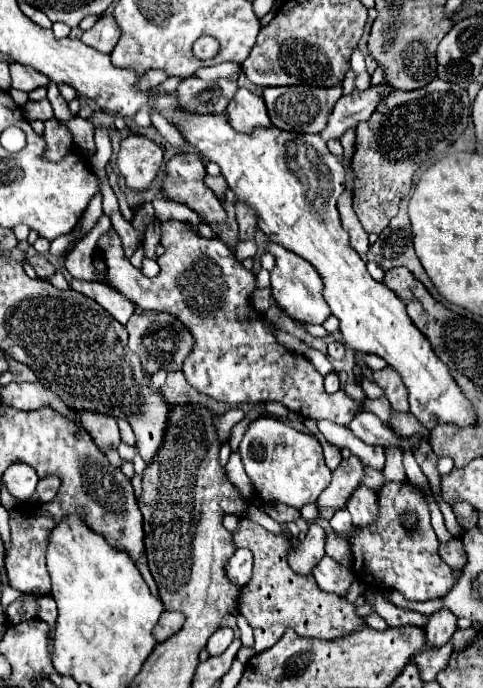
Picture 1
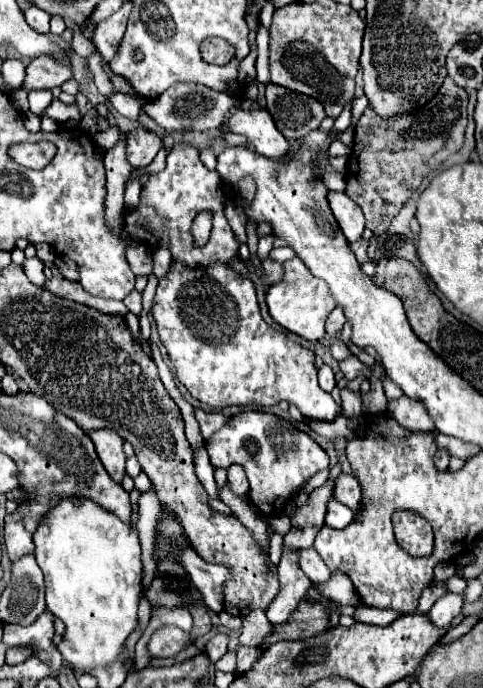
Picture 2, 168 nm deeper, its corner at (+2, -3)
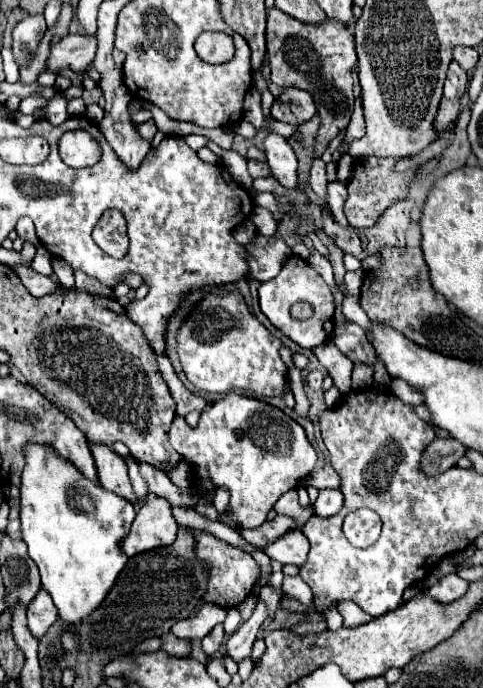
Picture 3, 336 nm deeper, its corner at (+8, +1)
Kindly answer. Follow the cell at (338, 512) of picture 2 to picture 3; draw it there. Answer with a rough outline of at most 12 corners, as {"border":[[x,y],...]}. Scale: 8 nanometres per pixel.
{"border":[[338,489],[320,491],[312,509],[318,517],[340,513],[344,495]]}

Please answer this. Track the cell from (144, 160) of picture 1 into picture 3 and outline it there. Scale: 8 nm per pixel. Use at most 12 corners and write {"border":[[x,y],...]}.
{"border":[[154,121],[136,125],[144,141],[152,141],[158,129]]}

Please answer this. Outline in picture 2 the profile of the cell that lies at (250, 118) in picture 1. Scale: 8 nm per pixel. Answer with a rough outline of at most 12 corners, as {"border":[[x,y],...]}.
{"border":[[240,109],[226,121],[256,153],[284,157],[290,143],[266,109]]}

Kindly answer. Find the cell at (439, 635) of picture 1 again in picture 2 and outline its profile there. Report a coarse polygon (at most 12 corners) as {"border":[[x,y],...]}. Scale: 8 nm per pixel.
{"border":[[464,593],[440,597],[428,617],[436,627],[460,615]]}

